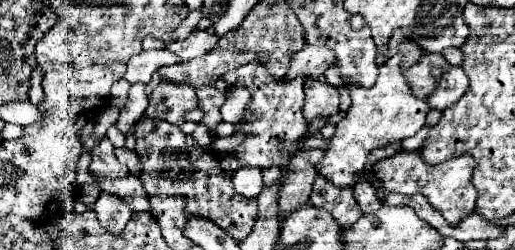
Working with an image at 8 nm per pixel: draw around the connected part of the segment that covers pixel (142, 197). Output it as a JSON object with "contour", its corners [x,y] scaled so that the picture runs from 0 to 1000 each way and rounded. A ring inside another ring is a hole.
{"contour":[[[179,692],[179,716],[190,732],[190,748],[198,764],[229,780],[241,804],[249,804],[249,820],[260,844],[291,844],[283,764],[280,764],[280,748],[276,748],[276,732],[264,700],[249,700],[249,708],[237,708],[237,716],[214,716],[214,708],[198,708],[198,700]]]}

